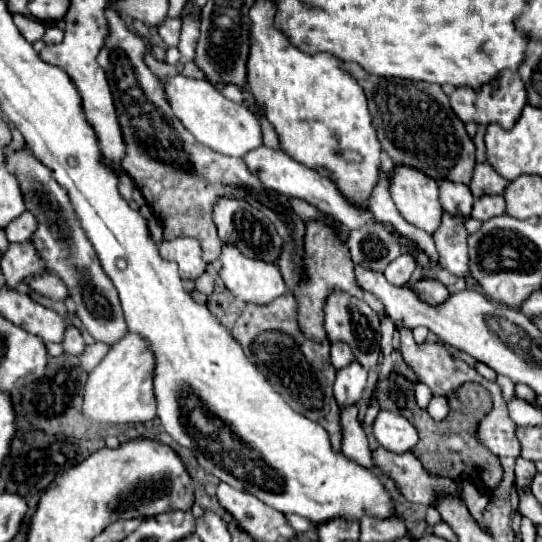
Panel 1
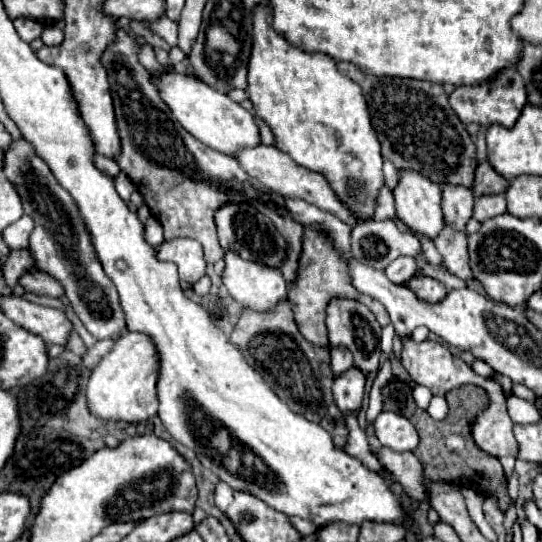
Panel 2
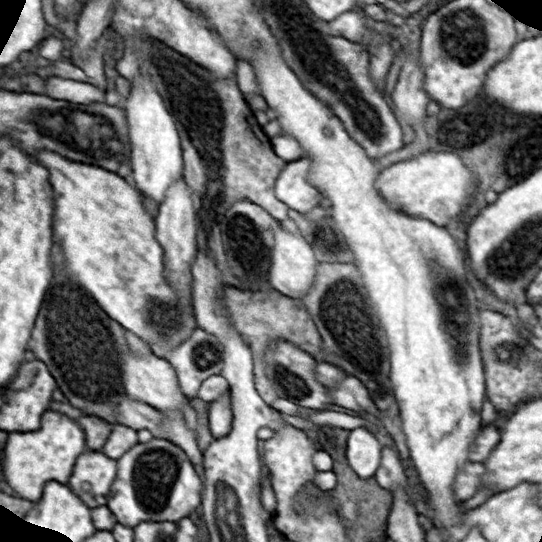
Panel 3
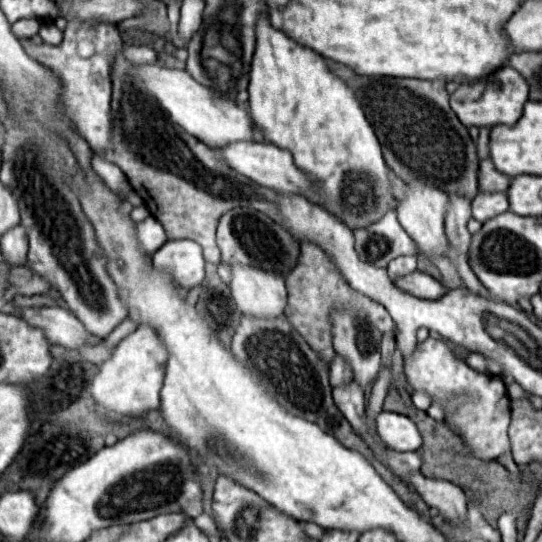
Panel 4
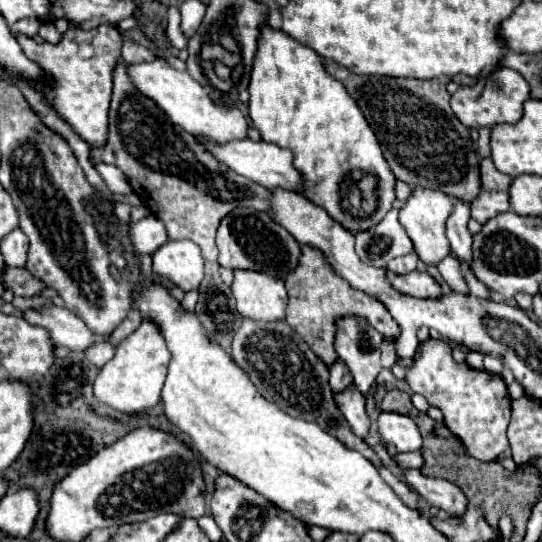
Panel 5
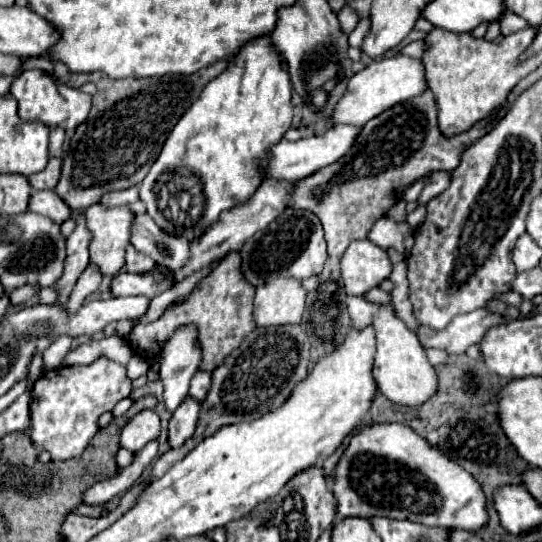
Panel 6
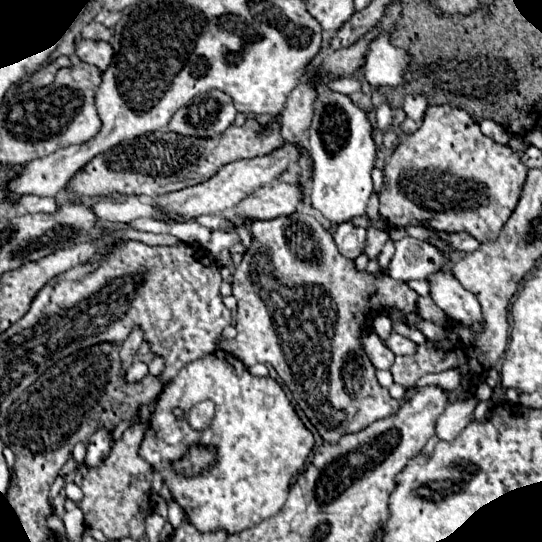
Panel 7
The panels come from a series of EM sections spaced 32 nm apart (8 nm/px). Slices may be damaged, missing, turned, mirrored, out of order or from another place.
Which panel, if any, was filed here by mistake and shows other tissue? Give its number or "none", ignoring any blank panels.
7

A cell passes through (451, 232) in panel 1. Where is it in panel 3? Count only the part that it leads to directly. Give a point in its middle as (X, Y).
(176, 431)

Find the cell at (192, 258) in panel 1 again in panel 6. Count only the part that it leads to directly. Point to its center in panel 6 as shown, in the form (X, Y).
(363, 265)

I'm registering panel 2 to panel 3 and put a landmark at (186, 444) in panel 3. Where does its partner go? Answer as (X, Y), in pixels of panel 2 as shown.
(463, 267)

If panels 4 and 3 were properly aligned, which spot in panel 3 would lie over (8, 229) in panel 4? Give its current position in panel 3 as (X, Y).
(342, 15)

